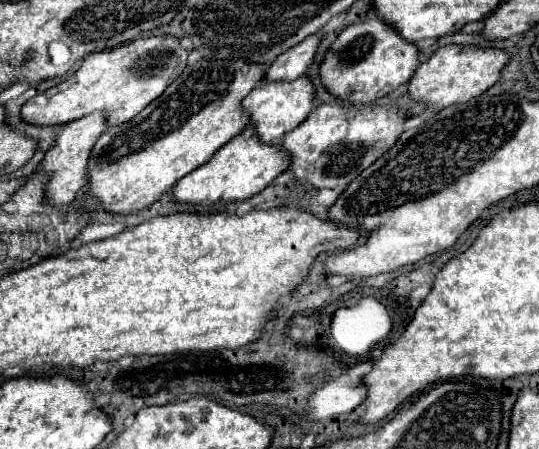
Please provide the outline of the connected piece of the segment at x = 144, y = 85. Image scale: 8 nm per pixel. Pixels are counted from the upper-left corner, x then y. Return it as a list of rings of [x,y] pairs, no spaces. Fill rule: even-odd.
[[[156,35],[148,39],[136,39],[132,43],[92,53],[84,59],[82,67],[56,87],[38,93],[22,107],[22,117],[36,125],[64,125],[72,119],[80,119],[94,111],[108,113],[108,125],[120,125],[138,115],[148,103],[152,103],[174,79],[178,79],[186,67],[188,51],[174,35]]]

